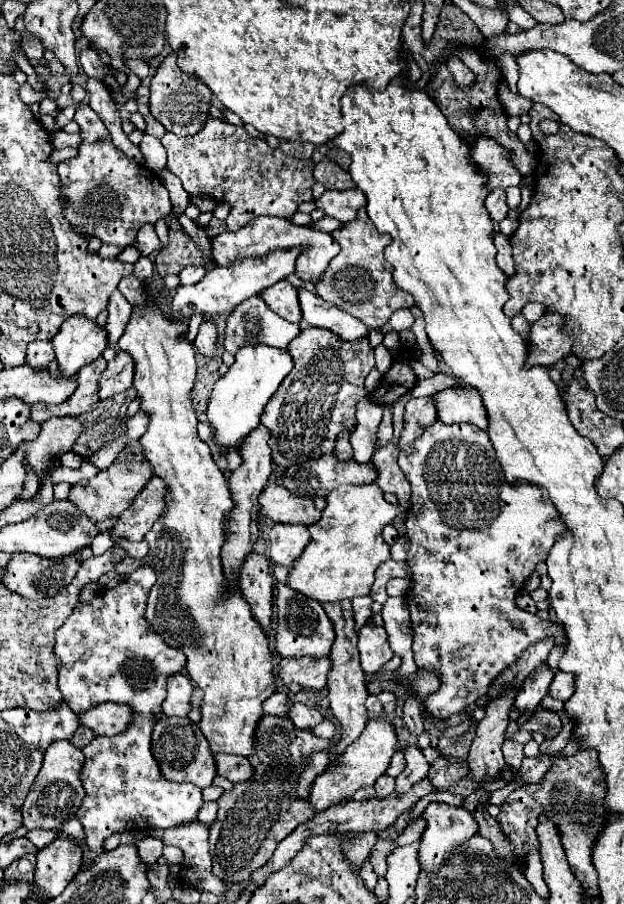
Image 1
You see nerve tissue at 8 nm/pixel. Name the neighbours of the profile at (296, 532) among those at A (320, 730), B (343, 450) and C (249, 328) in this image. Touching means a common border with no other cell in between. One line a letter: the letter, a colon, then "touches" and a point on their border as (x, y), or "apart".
A: apart
B: apart
C: apart

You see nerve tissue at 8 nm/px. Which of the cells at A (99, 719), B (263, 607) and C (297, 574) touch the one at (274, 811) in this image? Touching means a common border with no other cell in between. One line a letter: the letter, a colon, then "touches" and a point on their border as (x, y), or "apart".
A: apart
B: apart
C: apart

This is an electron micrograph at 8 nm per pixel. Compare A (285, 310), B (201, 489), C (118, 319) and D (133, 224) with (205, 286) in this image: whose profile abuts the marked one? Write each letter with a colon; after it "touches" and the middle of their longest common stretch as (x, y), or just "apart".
A: touches (272, 285)
B: touches (177, 319)
C: apart
D: apart

